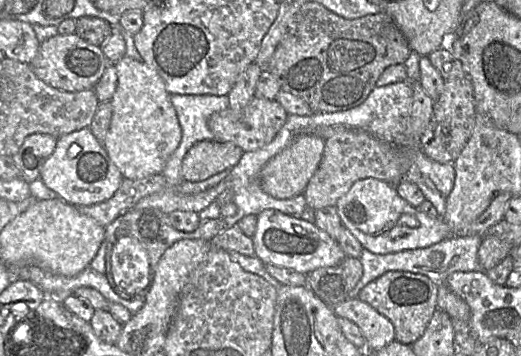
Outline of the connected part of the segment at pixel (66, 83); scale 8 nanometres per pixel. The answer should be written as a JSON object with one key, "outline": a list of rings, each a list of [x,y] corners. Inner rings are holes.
{"outline":[[[73,33],[57,34],[40,43],[36,56],[28,65],[46,84],[63,91],[78,92],[92,89],[110,64],[99,46],[89,44]]]}

